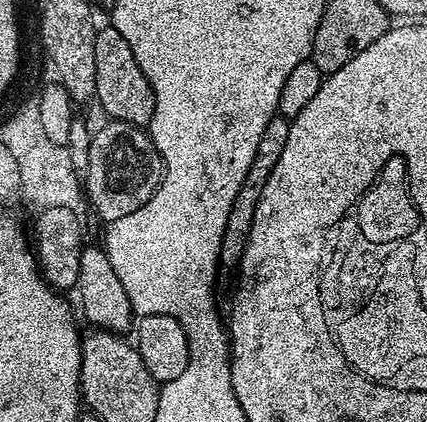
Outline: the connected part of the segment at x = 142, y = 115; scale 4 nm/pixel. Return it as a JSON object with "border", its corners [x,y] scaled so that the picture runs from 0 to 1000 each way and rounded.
{"border":[[[255,55],[241,57],[222,83],[225,121],[225,239],[239,246],[251,280],[309,291],[335,301],[349,299],[356,273],[365,263],[365,235],[337,168],[328,168],[328,149],[319,149],[319,130],[309,130],[309,111],[290,102],[281,73]]]}

